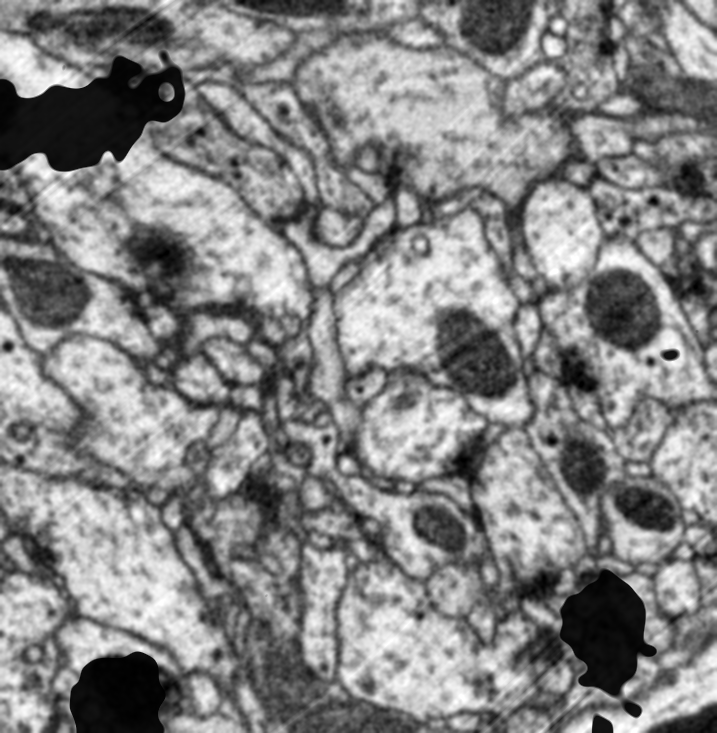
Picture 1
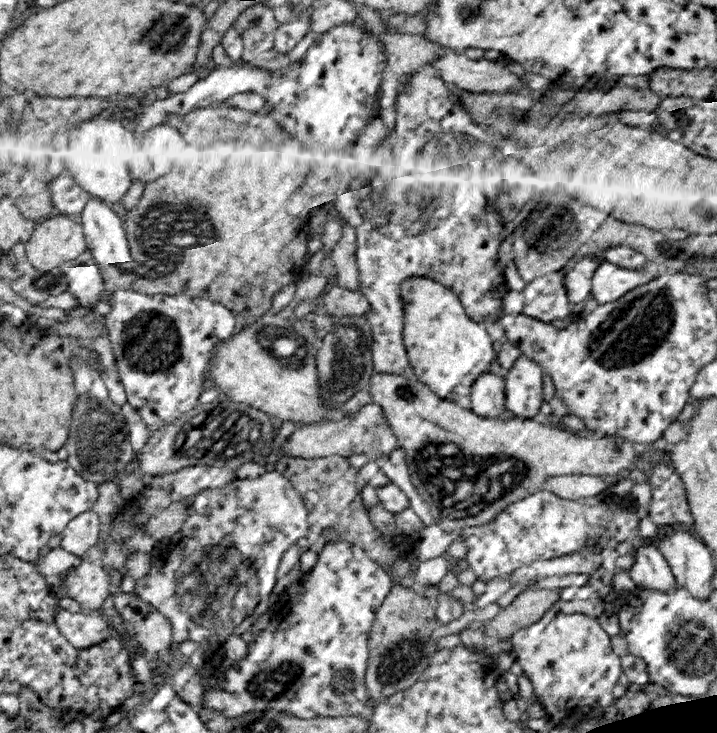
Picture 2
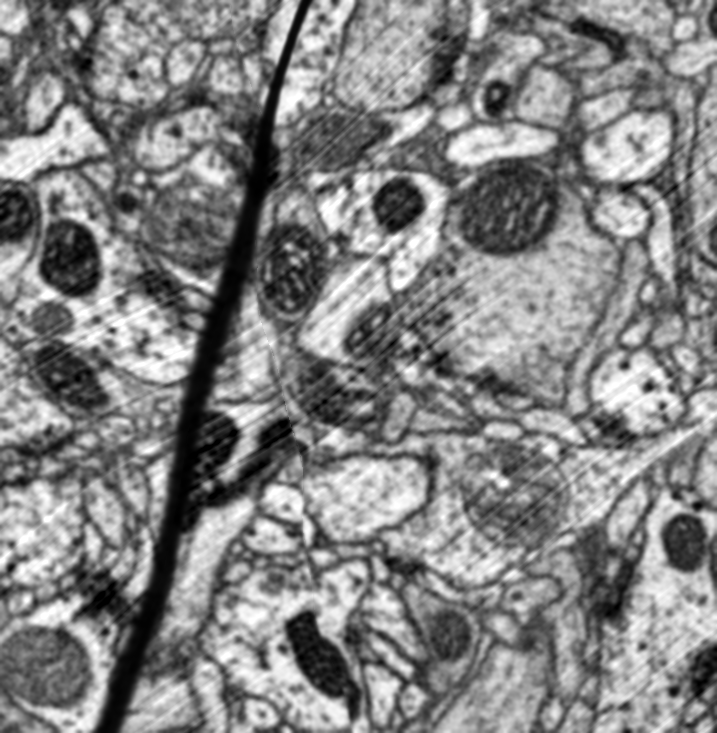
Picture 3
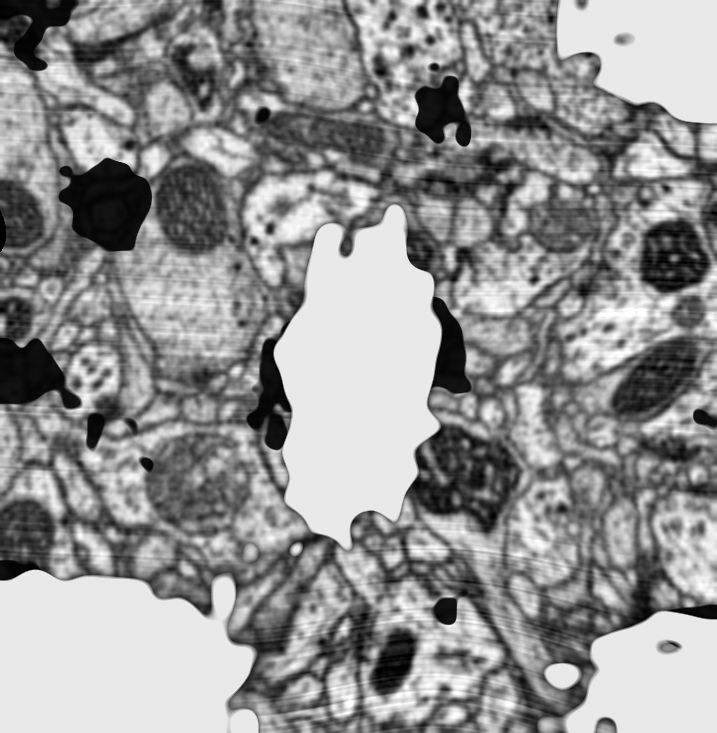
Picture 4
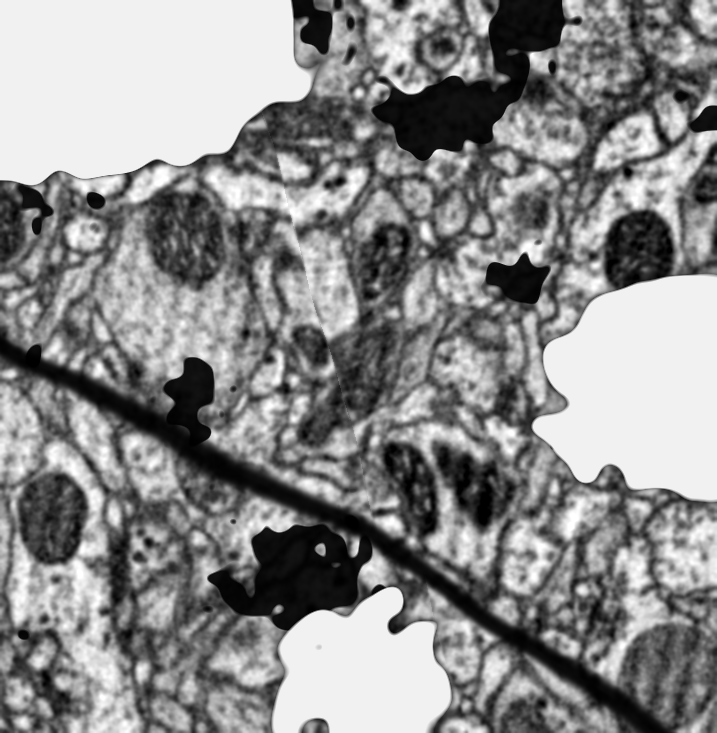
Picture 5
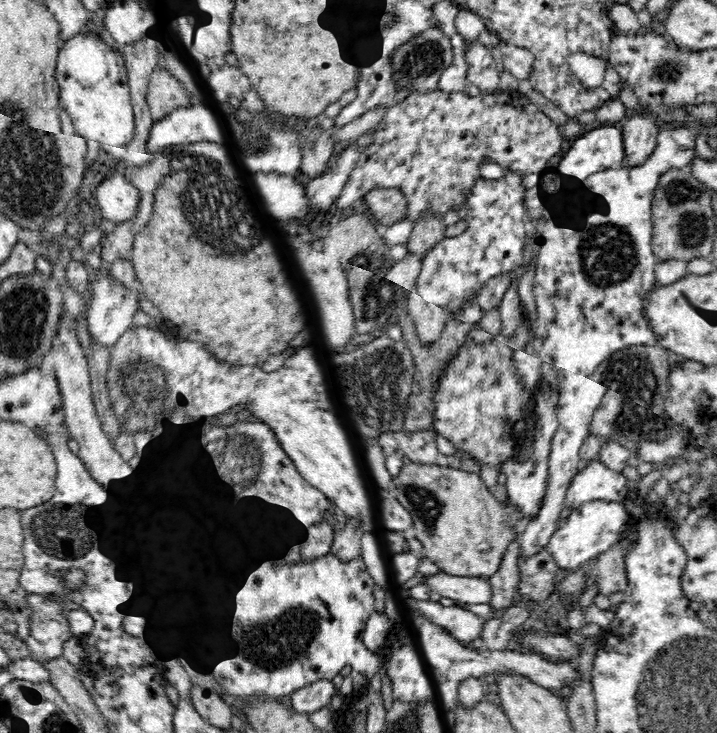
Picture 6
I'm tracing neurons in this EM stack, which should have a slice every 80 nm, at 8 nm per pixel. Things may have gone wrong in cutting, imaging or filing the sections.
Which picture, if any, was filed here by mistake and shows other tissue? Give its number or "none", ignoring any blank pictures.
1

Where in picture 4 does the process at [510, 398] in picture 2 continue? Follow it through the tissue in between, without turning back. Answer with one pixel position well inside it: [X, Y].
[423, 546]

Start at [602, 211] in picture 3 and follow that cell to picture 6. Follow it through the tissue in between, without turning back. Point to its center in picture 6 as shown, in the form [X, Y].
[119, 197]

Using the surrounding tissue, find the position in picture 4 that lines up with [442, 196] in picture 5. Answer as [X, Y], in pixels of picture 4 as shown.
[460, 217]

